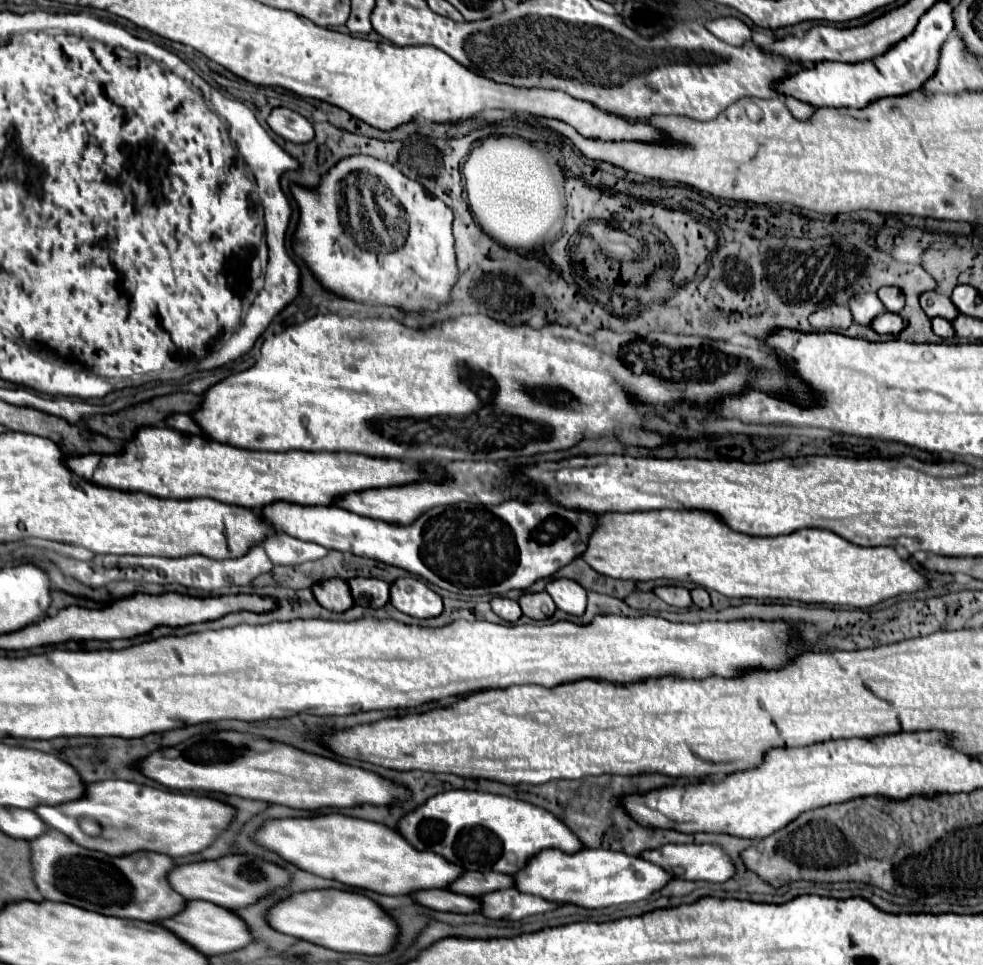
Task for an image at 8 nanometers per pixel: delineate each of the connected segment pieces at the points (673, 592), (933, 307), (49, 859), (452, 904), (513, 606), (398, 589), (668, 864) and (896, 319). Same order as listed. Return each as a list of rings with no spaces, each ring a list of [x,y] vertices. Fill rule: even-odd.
[[[661,585],[653,589],[657,597],[661,597],[665,603],[673,605],[673,607],[689,607],[691,605],[691,595],[689,589],[685,587],[677,587],[677,585]]]
[[[927,291],[921,295],[921,307],[927,313],[927,317],[943,317],[947,321],[953,321],[959,315],[959,309],[953,305],[951,297],[941,295],[937,291]]]
[[[55,829],[29,845],[35,871],[33,879],[41,895],[49,901],[63,901],[101,915],[139,919],[145,923],[171,919],[187,905],[185,897],[179,897],[179,893],[169,885],[167,875],[175,869],[175,861],[171,857],[163,857],[163,853],[139,851],[123,857],[111,857],[107,853],[85,849]]]
[[[429,889],[427,893],[413,893],[415,901],[419,901],[425,907],[437,909],[437,911],[451,911],[451,913],[479,913],[481,905],[475,897],[459,895],[449,889]]]
[[[493,597],[491,599],[491,609],[505,621],[517,621],[521,617],[521,607],[517,601],[507,599],[507,597]]]
[[[415,577],[399,579],[391,585],[391,605],[411,617],[427,619],[443,611],[441,597]]]
[[[663,845],[643,857],[671,873],[675,879],[723,883],[735,875],[735,865],[719,845]]]
[[[881,313],[879,317],[875,317],[875,321],[871,323],[871,327],[873,327],[873,331],[877,331],[877,333],[891,333],[891,335],[897,335],[899,331],[903,331],[905,329],[905,319],[899,315],[899,313]]]

